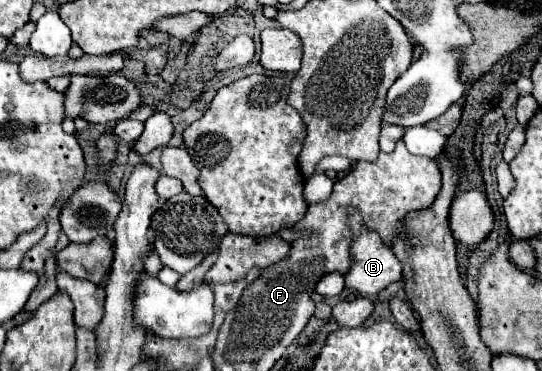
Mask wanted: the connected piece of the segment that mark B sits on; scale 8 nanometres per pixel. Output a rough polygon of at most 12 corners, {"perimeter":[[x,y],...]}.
{"perimeter":[[351,208],[347,288],[377,296],[401,280],[401,262]]}

